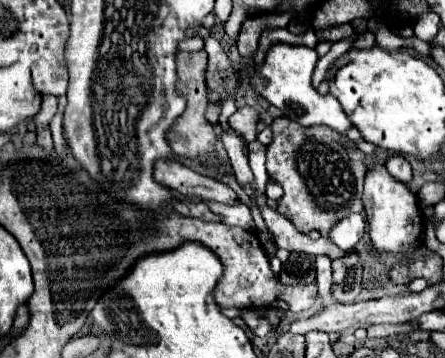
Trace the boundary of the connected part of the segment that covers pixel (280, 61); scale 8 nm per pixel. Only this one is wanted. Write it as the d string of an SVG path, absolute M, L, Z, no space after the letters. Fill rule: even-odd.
M276 42L268 48L264 62L254 64L254 72L250 72L250 84L262 98L266 98L272 106L280 108L282 114L288 116L290 120L296 120L302 126L326 124L336 132L346 134L346 130L352 128L352 124L346 118L340 102L330 94L320 96L312 86L312 72L314 72L316 60L318 60L318 54L312 48Z

